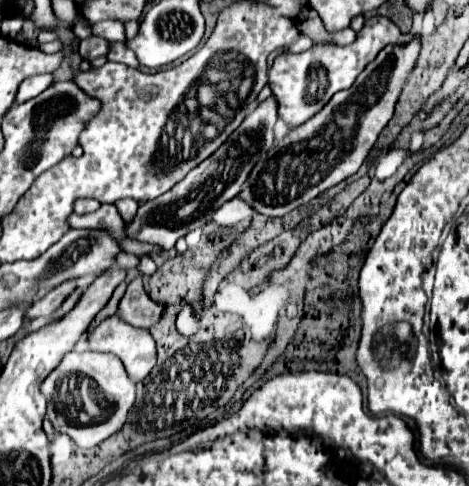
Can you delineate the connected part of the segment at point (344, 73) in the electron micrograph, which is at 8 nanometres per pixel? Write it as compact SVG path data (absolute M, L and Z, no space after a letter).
M374 16L366 20L364 28L358 32L358 38L348 46L312 46L302 54L278 56L270 68L268 84L272 88L272 96L276 96L280 102L280 116L290 126L306 122L324 104L328 104L338 90L350 88L366 64L372 62L384 46L406 44L408 40L410 34L400 34L396 24L392 24L386 16Z

